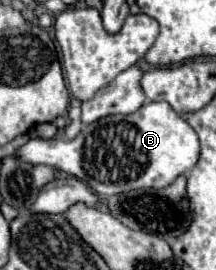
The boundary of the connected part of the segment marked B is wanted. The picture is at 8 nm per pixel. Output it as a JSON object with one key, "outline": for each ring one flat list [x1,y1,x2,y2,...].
{"outline":[[146,102,140,110,126,116,108,116,100,118,80,130,80,134,74,140,28,140,16,156,30,164,46,164,52,168,58,168,66,174,76,176,78,180,84,180,98,196,106,198,112,194,122,194,128,190,138,188,164,188,172,184,178,176,188,174,200,156,200,142,196,132,182,120,180,114,176,114,168,102]]}

